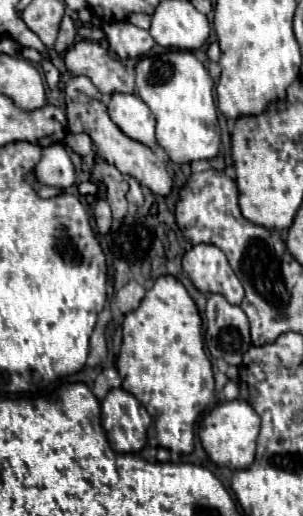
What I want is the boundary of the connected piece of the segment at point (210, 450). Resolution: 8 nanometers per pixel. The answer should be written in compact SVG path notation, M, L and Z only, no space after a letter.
M225 401L219 403L203 421L199 423L199 439L203 449L207 451L209 459L219 465L227 467L231 471L241 471L249 469L253 459L255 459L255 445L257 445L257 435L259 435L259 415L247 405L247 401Z

